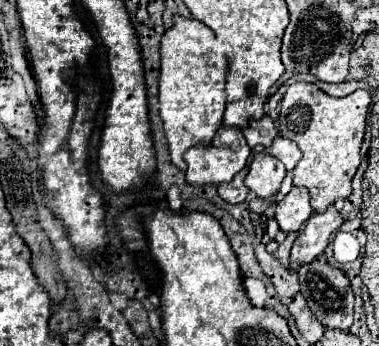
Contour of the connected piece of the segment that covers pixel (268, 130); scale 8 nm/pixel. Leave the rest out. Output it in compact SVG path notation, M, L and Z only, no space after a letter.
M267 114L261 120L249 120L249 126L243 128L241 132L243 132L249 148L255 148L255 146L269 148L273 138L279 134L277 128L273 126L273 120Z

